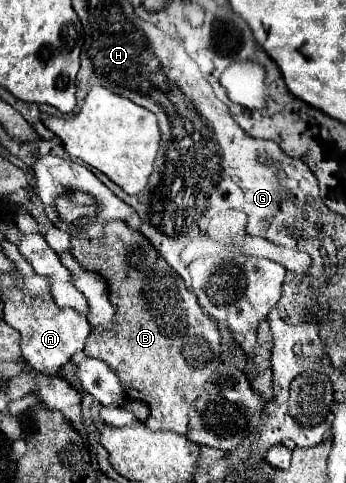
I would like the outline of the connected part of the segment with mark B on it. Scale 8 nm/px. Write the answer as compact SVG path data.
M112 220L104 226L100 238L72 236L70 252L78 264L86 270L98 272L108 282L110 304L116 310L114 322L102 330L94 330L88 336L84 354L108 362L116 372L124 392L132 400L140 400L150 406L150 418L146 426L152 430L174 430L186 434L188 410L192 402L204 390L204 384L220 366L220 334L212 318L208 318L192 292L186 290L184 280L168 266L168 262L156 252L156 248L142 236L142 232L128 228L122 220Z

